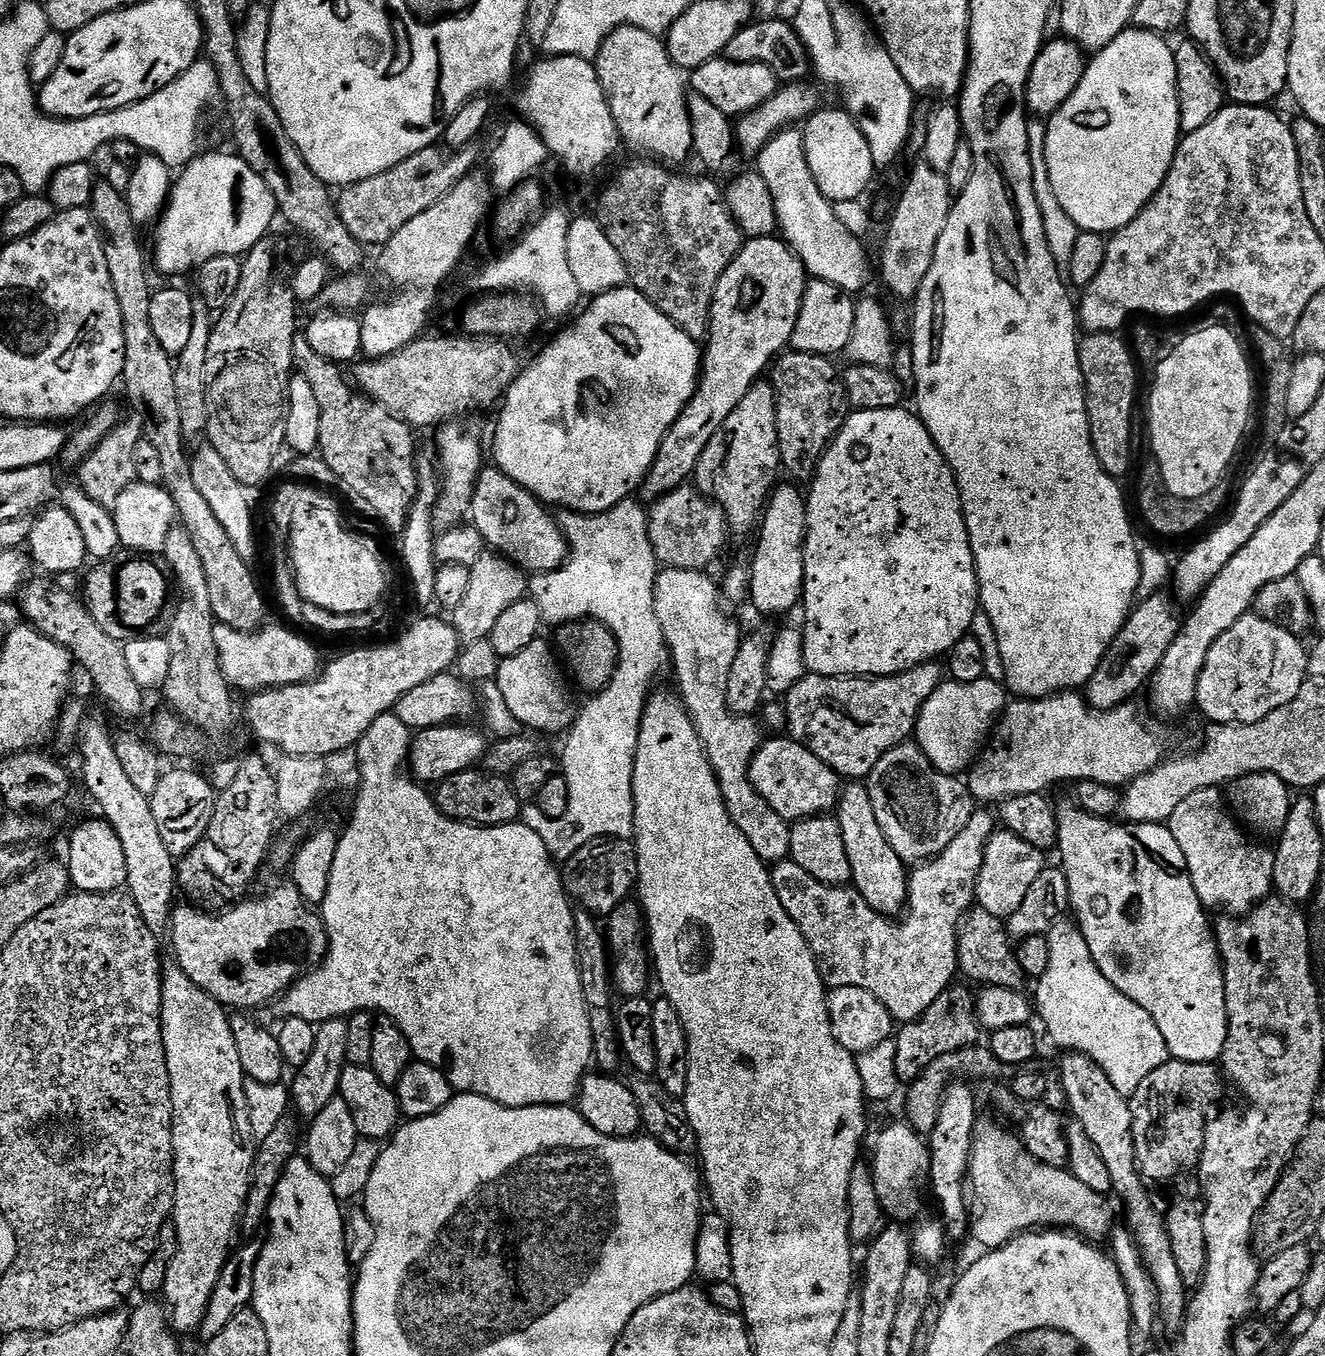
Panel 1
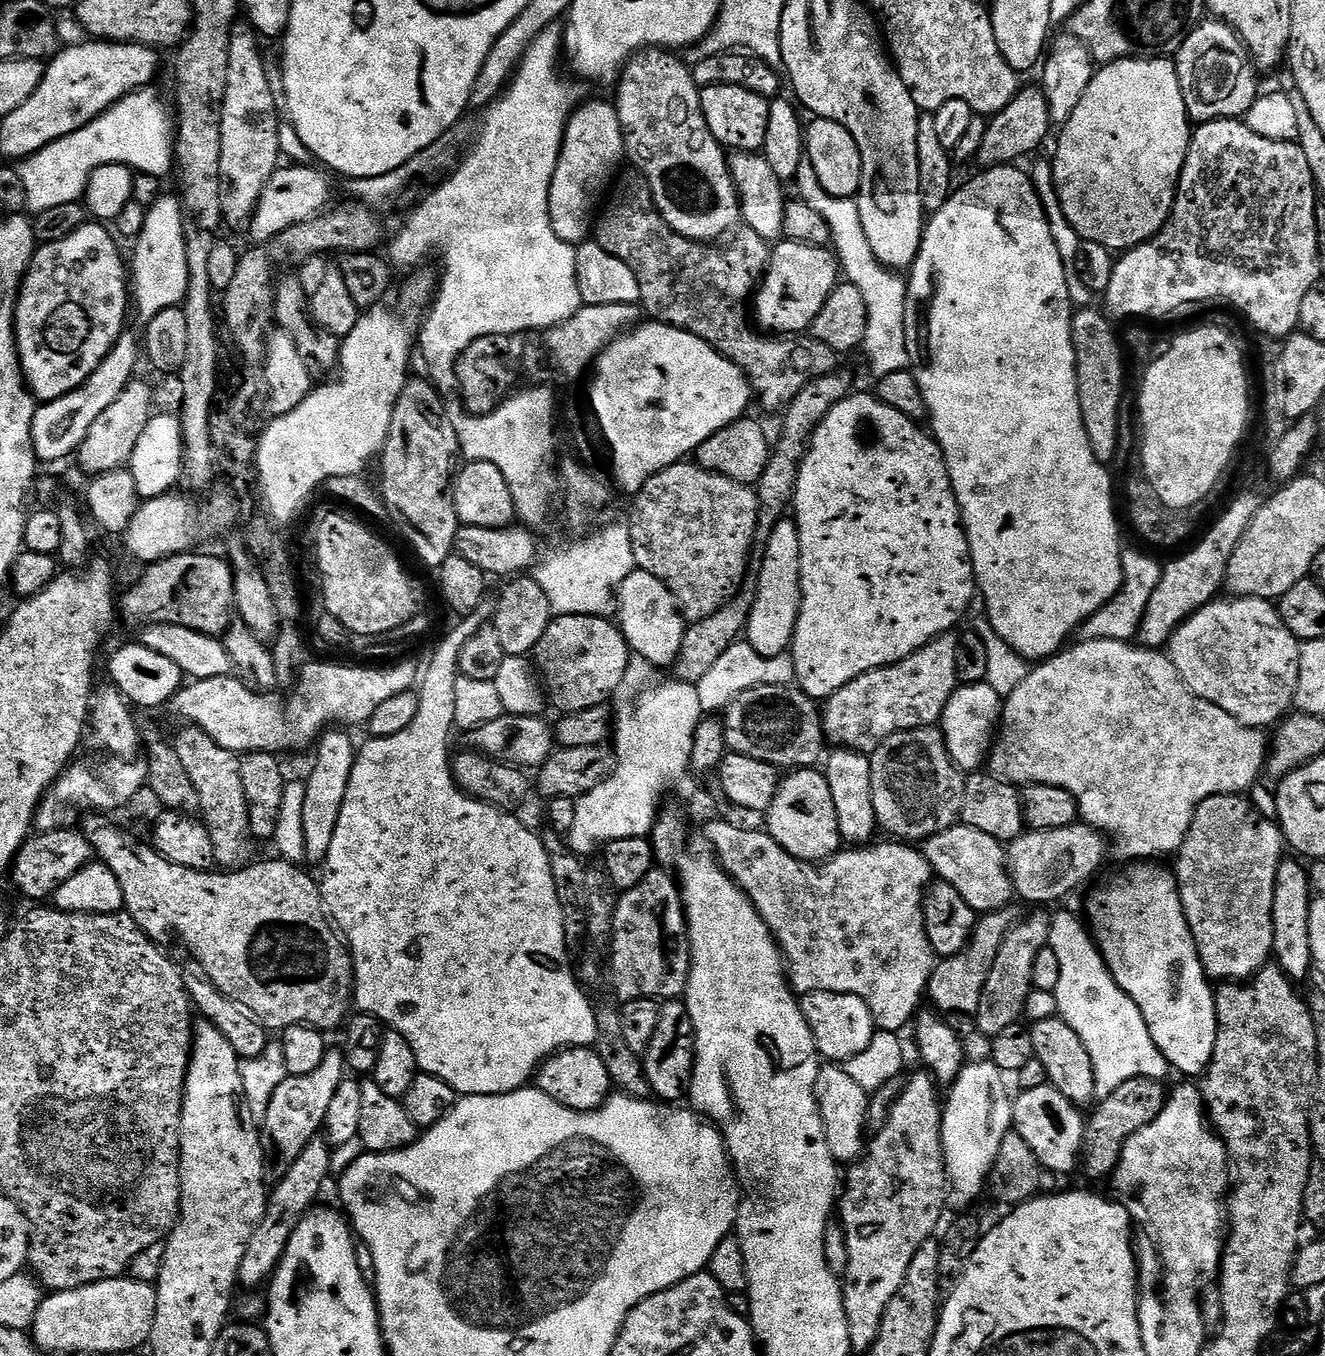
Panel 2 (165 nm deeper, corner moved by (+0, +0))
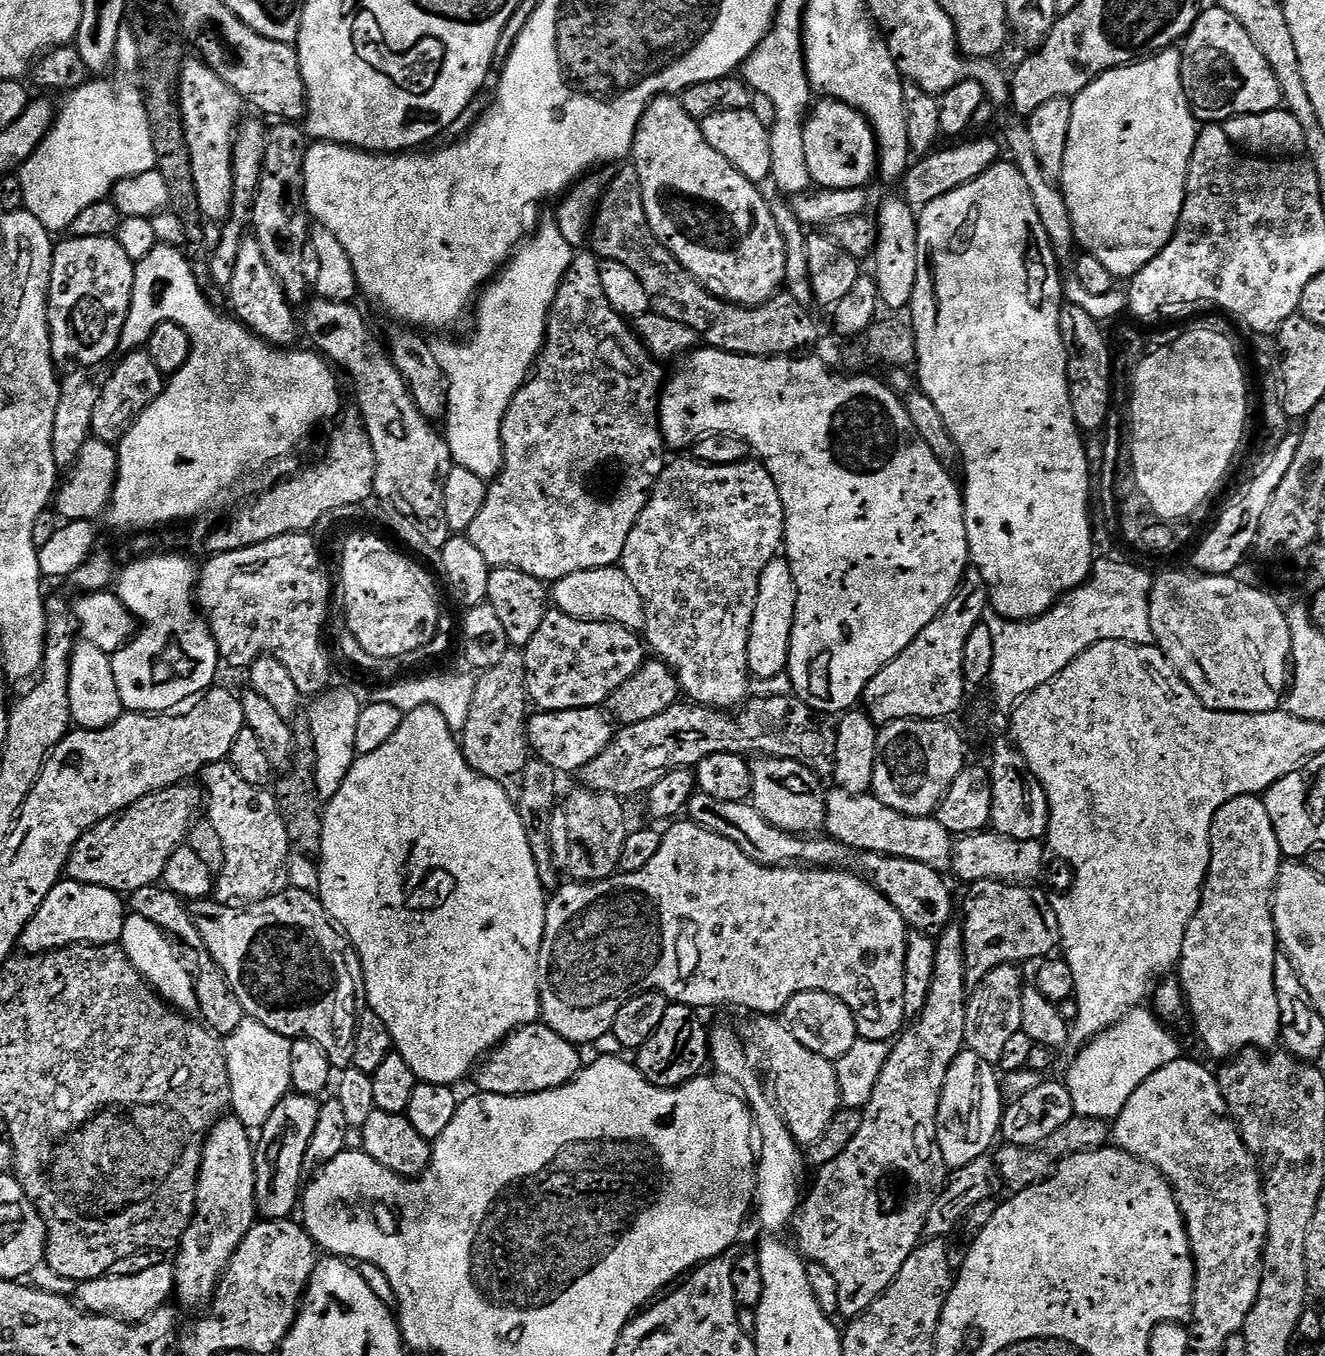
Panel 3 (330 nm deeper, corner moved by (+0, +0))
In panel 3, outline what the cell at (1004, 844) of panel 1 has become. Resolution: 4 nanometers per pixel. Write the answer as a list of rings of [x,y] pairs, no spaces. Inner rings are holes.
[[[832,790],[827,793],[827,798],[828,817],[824,819],[824,828],[827,835],[838,843],[846,845],[849,850],[855,850],[857,853],[876,852],[880,856],[897,856],[933,866],[944,866],[951,861],[954,837],[946,830],[946,826],[942,826],[932,816],[907,816],[886,806],[871,794],[855,796],[849,792]]]

